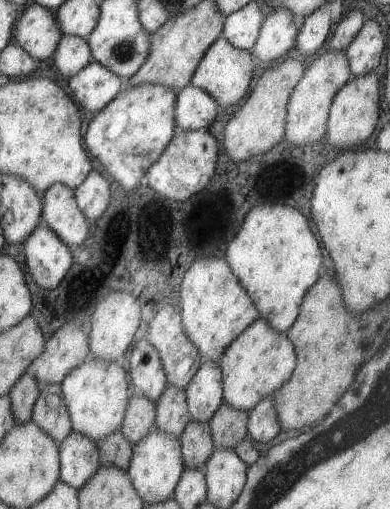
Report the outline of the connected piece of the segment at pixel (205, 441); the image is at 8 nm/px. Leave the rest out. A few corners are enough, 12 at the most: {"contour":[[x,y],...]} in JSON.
{"contour":[[189,421],[180,437],[185,469],[203,470],[215,451],[209,423]]}

